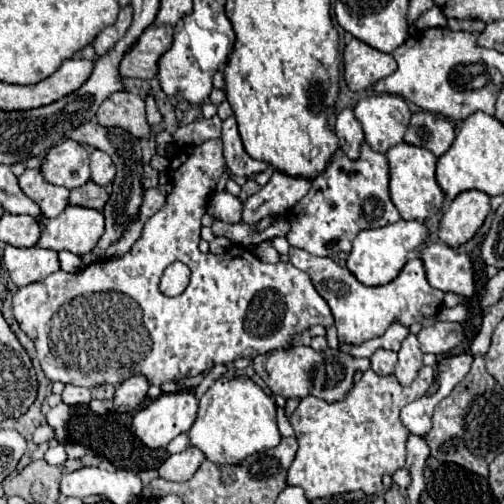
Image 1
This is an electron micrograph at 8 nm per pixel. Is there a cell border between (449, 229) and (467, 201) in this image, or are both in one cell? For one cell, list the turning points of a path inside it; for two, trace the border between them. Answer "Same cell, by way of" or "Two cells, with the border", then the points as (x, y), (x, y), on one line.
Same cell, by way of (452, 216)

